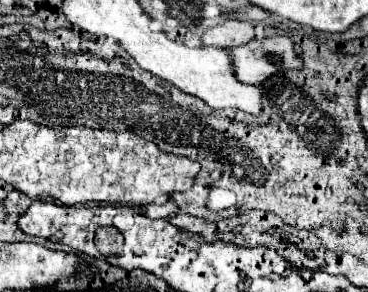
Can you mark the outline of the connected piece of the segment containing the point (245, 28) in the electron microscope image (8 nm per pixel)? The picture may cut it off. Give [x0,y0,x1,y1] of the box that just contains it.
[204,19,254,49]

